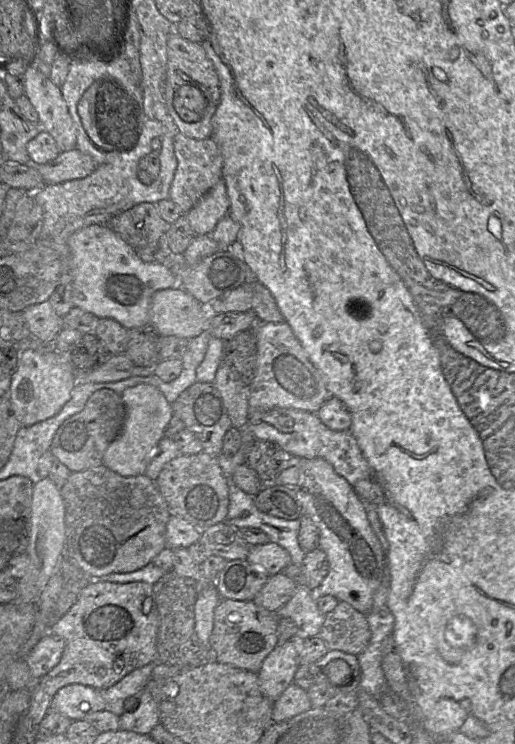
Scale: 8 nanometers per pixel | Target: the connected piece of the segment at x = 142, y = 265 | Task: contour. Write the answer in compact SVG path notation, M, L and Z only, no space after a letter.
M93 224L77 230L68 238L69 270L72 278L73 307L97 318L110 318L127 330L149 324L149 304L152 295L162 289L177 286L178 278L167 263L143 262L136 249L120 238L107 224Z

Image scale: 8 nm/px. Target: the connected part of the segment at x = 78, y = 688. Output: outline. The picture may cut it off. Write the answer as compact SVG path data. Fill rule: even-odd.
M81 684L67 685L55 694L50 710L72 721L84 719L93 712L105 710L102 691Z

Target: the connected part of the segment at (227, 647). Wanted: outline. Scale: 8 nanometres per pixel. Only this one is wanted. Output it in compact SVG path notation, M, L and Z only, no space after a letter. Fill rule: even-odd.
M221 599L214 610L210 647L214 659L250 672L258 673L268 654L277 646L279 619L253 601Z

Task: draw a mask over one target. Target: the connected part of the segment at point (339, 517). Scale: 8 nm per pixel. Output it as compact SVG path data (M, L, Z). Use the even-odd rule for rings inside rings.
M322 458L298 460L299 481L296 487L301 505L301 516L308 517L319 531L319 548L327 556L329 571L322 583L313 591L315 597L331 595L350 604L359 612L367 615L373 605L373 596L381 584L384 573L384 552L382 545L373 532L365 513L364 503L352 486Z

